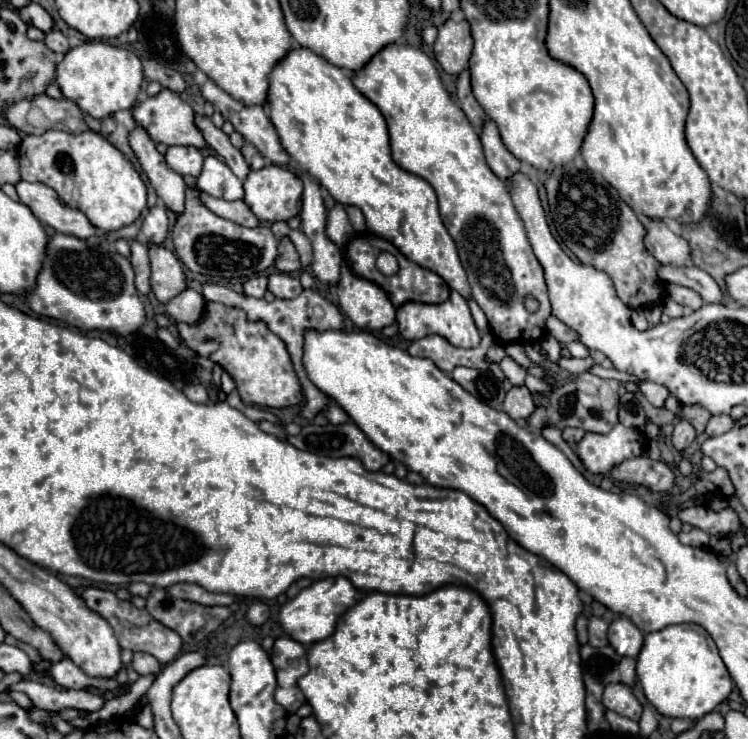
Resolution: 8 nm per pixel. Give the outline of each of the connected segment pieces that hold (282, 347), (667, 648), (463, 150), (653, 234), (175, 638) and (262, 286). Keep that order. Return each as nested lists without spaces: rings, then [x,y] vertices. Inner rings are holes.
[[[206,304],[206,312],[196,326],[178,324],[182,342],[196,354],[218,362],[238,386],[238,394],[244,404],[258,404],[268,408],[286,408],[302,404],[302,388],[292,368],[286,344],[268,330],[264,322],[250,322],[246,314],[238,308],[228,308],[224,304]]]
[[[672,624],[658,632],[650,632],[644,636],[644,646],[636,658],[636,676],[642,684],[644,696],[648,702],[664,716],[670,718],[690,718],[700,720],[704,714],[712,712],[722,700],[728,698],[732,690],[730,674],[716,650],[714,640],[710,634],[698,624]]]
[[[390,44],[384,50],[380,50],[360,72],[356,72],[352,82],[384,114],[390,130],[394,162],[404,170],[428,180],[436,190],[442,222],[458,246],[458,256],[468,274],[472,298],[484,310],[488,324],[496,334],[494,338],[502,344],[534,344],[540,338],[544,338],[546,320],[552,314],[544,270],[530,248],[524,222],[520,222],[516,208],[512,208],[512,198],[506,190],[506,184],[488,168],[474,126],[468,122],[466,114],[452,102],[452,98],[444,90],[434,62],[418,48],[412,48],[408,44]],[[528,294],[534,296],[540,304],[538,310],[532,314],[524,308],[524,298]]]
[[[646,220],[644,244],[648,252],[660,262],[670,266],[686,266],[690,262],[690,246],[682,236],[676,236],[662,220]]]
[[[86,586],[86,588],[76,588],[76,594],[84,600],[84,604],[100,614],[114,630],[118,642],[122,648],[128,648],[132,652],[148,652],[152,656],[156,656],[160,660],[160,664],[168,664],[172,662],[178,654],[180,654],[180,648],[182,648],[182,638],[174,632],[174,630],[168,630],[166,626],[160,626],[160,622],[156,622],[146,608],[136,608],[132,602],[128,600],[120,600],[114,592],[110,590],[102,590],[102,588],[94,588],[94,586]]]
[[[256,276],[244,282],[244,294],[252,296],[252,298],[262,298],[264,292],[268,288],[268,280],[264,276]]]

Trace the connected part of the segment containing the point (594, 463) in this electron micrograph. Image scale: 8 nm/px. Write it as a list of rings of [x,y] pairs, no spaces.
[[[616,424],[608,434],[586,434],[578,442],[576,454],[580,460],[584,458],[590,474],[608,474],[620,462],[644,454],[644,434]]]

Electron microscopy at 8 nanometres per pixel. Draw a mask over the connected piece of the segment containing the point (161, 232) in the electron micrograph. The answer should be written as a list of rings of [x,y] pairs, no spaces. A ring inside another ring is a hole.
[[[154,206],[150,208],[148,216],[144,218],[142,230],[140,230],[140,240],[152,242],[152,244],[162,244],[168,236],[168,214],[164,206]]]

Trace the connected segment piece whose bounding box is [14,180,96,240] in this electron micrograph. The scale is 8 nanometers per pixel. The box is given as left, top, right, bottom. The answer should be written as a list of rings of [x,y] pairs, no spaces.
[[[24,180],[16,182],[14,188],[20,202],[26,204],[44,226],[50,226],[60,234],[72,234],[82,240],[96,234],[90,220],[80,210],[68,208],[52,188]]]

